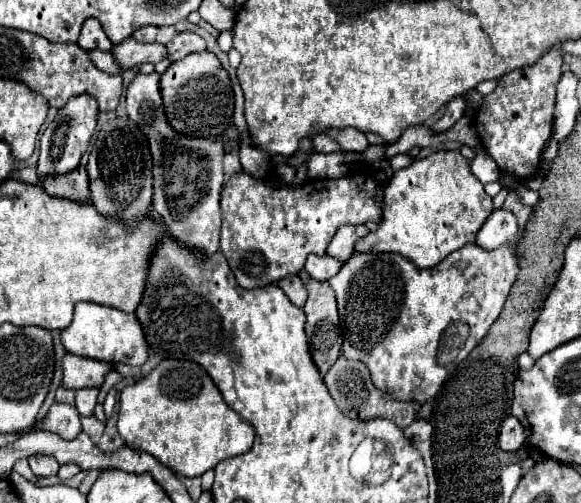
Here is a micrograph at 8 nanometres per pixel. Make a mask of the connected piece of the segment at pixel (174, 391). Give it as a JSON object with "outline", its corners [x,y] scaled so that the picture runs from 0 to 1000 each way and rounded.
{"outline":[[[281,716],[246,755],[215,767],[205,803],[205,867],[225,895],[256,899],[308,946],[332,950],[380,915],[432,895],[439,855],[387,807],[356,740],[325,716]]]}

